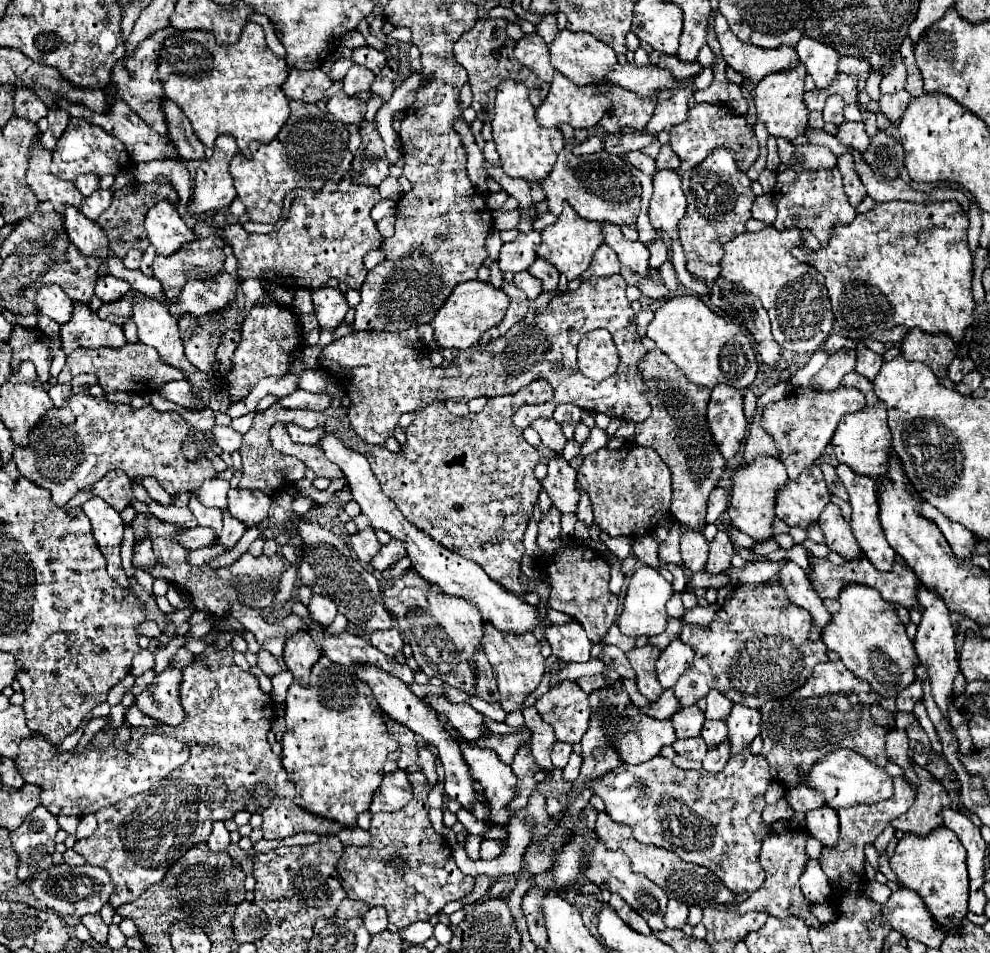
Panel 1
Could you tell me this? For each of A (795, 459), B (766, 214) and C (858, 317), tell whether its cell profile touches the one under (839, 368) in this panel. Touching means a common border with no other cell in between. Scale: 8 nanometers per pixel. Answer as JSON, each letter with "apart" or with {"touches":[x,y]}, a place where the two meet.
{"A":{"touches":[823,390]},"B":"apart","C":"apart"}

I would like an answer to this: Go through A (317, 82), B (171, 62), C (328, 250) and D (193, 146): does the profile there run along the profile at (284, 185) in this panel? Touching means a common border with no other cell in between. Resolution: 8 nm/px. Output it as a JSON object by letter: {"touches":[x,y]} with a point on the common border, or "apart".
{"A":{"touches":[303,101]},"B":{"touches":[285,122]},"C":{"touches":[323,186]},"D":"apart"}

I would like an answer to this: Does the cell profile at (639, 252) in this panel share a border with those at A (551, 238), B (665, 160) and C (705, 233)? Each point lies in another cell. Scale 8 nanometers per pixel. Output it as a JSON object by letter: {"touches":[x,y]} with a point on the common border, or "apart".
{"A":{"touches":[602,233]},"B":"apart","C":"apart"}

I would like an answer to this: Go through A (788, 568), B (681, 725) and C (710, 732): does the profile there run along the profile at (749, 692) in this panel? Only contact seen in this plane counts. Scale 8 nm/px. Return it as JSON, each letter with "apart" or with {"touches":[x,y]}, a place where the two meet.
{"A":{"touches":[794,603]},"B":{"touches":[688,705]},"C":"apart"}

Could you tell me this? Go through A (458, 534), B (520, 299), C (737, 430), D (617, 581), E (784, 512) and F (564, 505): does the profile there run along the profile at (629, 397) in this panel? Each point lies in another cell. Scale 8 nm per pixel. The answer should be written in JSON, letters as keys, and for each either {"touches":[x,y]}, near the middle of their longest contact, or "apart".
{"A":{"touches":[526,403]},"B":{"touches":[506,331]},"C":"apart","D":"apart","E":"apart","F":"apart"}

